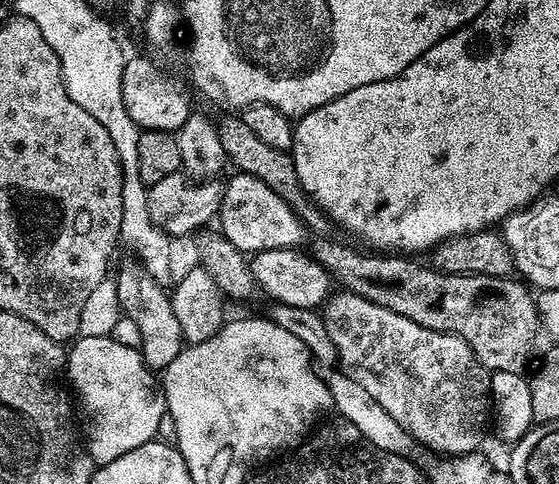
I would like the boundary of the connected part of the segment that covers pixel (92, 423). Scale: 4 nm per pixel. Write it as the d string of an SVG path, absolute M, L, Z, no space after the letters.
M79 335L70 344L65 375L69 383L71 379L70 386L73 391L75 386L74 394L77 396L78 410L81 412L81 435L91 460L97 465L117 461L117 457L152 442L158 436L161 417L167 414L167 398L163 395L160 380L156 376L154 379L151 371L152 368L145 362L138 347L121 345L121 341L113 341L110 335L101 337Z

